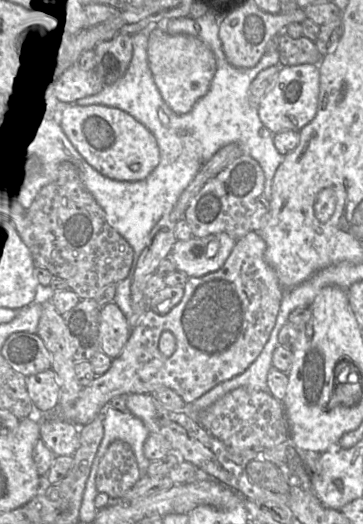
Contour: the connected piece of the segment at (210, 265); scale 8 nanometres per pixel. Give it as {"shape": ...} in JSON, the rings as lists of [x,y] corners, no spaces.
{"shape":[[[226,233],[208,235],[202,238],[191,237],[189,240],[177,240],[170,257],[175,263],[176,271],[184,272],[188,277],[201,277],[220,269],[229,257],[236,240]]]}

